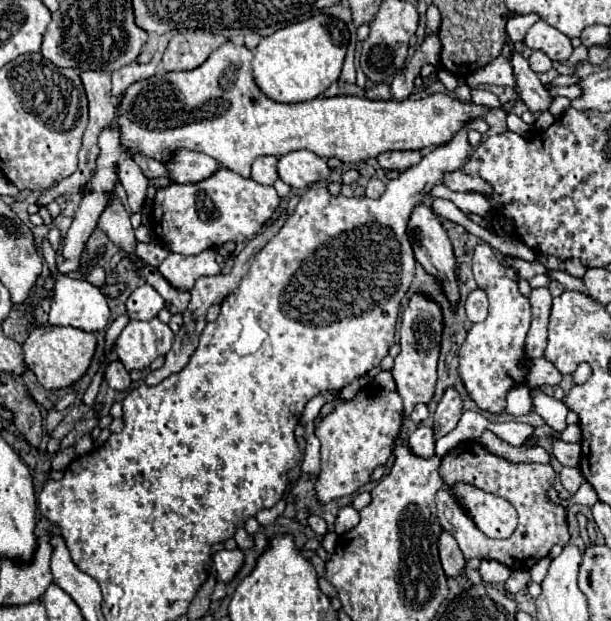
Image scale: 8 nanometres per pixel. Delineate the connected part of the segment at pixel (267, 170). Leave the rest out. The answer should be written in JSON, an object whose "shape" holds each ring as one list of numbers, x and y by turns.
{"shape":[[258,157,252,163,252,175,250,177,262,185,272,185,278,179,276,163,278,163,278,157]]}

